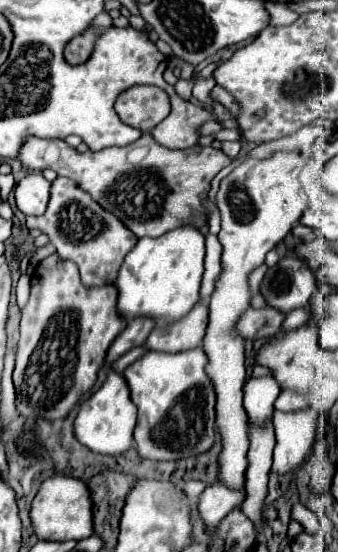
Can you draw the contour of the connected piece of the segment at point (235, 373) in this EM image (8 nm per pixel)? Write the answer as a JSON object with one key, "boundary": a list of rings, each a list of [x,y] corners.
{"boundary":[[[274,152],[270,158],[262,160],[246,158],[220,182],[220,188],[216,192],[222,226],[218,232],[218,240],[224,248],[224,270],[210,300],[210,322],[204,338],[204,350],[210,360],[206,372],[216,390],[216,424],[224,444],[220,454],[220,482],[228,488],[244,488],[244,470],[248,466],[248,416],[242,406],[242,386],[246,376],[244,340],[234,332],[234,326],[240,320],[240,314],[250,306],[250,270],[264,264],[264,256],[292,230],[292,226],[306,210],[308,196],[298,182],[302,162],[302,154],[296,152]]]}

